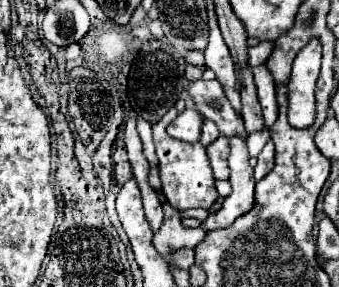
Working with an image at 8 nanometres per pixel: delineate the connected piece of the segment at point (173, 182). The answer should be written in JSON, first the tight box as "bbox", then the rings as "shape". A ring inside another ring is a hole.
{"bbox":[152,107,218,211],"shape":[[[172,107],[158,123],[152,125],[160,181],[162,181],[162,193],[166,195],[166,201],[176,211],[184,211],[184,209],[192,209],[192,207],[210,209],[212,203],[218,199],[218,193],[214,187],[214,177],[212,177],[206,149],[200,143],[184,143],[184,141],[178,141],[166,133],[166,127],[176,119],[176,115],[178,115],[178,111]]]}

